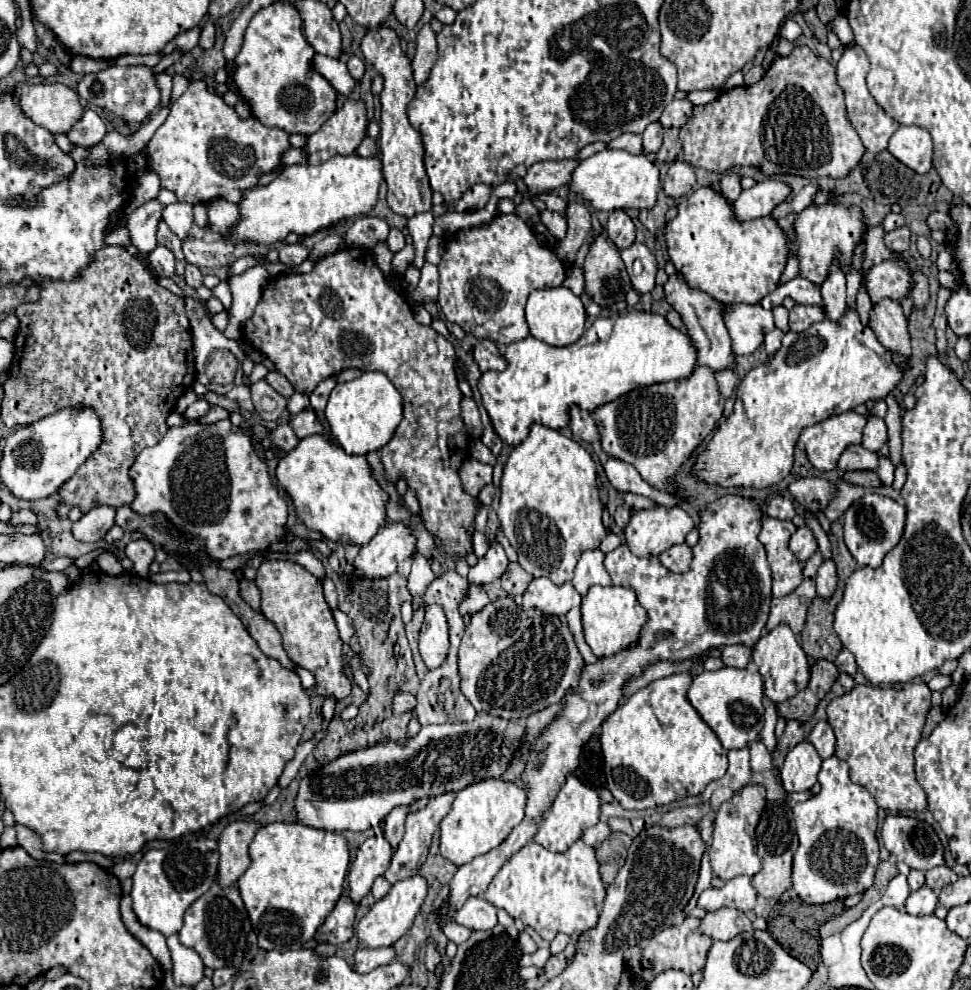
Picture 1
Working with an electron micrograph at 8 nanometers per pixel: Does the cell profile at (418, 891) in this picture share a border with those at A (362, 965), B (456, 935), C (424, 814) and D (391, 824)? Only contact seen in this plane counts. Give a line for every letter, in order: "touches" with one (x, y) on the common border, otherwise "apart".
A: touches (375, 948)
B: apart
C: touches (404, 878)
D: apart

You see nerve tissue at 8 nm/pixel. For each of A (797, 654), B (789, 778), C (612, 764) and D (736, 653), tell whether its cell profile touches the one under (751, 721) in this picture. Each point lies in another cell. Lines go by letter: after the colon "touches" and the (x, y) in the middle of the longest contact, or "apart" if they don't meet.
A: touches (763, 682)
B: apart
C: touches (702, 718)
D: touches (736, 667)

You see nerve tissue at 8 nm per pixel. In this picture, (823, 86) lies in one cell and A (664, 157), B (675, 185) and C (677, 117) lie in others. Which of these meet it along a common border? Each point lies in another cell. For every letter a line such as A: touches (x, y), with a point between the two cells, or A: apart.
A: touches (680, 141)
B: touches (687, 162)
C: touches (688, 117)

